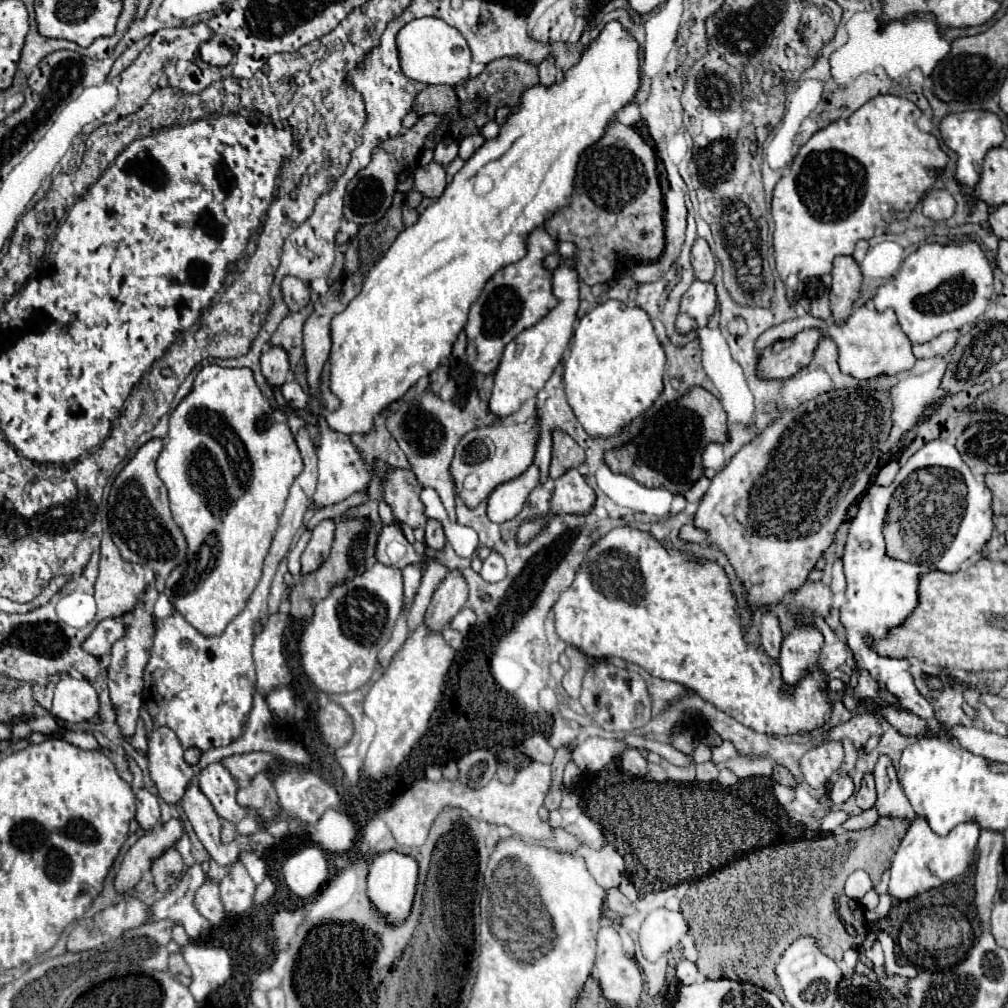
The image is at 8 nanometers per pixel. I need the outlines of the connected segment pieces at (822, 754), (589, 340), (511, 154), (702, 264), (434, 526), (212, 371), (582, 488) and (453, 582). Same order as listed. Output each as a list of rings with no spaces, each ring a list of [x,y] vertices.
[[[828,740],[814,746],[800,758],[800,770],[804,782],[812,788],[828,786],[828,782],[838,776],[842,760],[844,760],[842,742]]]
[[[608,300],[598,304],[592,312],[580,318],[574,330],[574,342],[570,346],[570,356],[564,362],[564,392],[566,400],[572,406],[578,422],[584,426],[590,438],[610,438],[618,436],[632,420],[644,414],[656,398],[660,396],[664,384],[664,364],[666,356],[662,344],[658,342],[652,322],[644,310],[636,306],[626,306],[618,300]]]
[[[608,22],[604,26],[604,30],[600,32],[600,36],[596,38],[596,42],[592,42],[584,54],[582,54],[582,60],[570,68],[568,72],[562,74],[562,80],[560,84],[554,84],[552,88],[544,88],[544,86],[534,86],[534,88],[528,88],[522,96],[522,106],[508,116],[506,124],[502,126],[498,138],[494,140],[486,140],[484,146],[480,146],[474,156],[464,164],[464,168],[454,176],[452,184],[444,190],[444,194],[432,204],[428,206],[418,222],[410,228],[406,228],[404,232],[400,232],[400,236],[396,238],[396,242],[390,246],[390,250],[384,254],[384,258],[368,272],[364,284],[362,284],[362,290],[358,292],[358,296],[348,304],[348,308],[340,314],[334,316],[332,320],[332,328],[330,328],[330,336],[332,336],[332,350],[330,350],[330,390],[332,394],[340,400],[340,406],[338,410],[330,412],[326,416],[328,420],[328,426],[332,426],[332,430],[336,432],[342,432],[342,434],[368,434],[372,432],[374,428],[374,418],[384,410],[388,408],[392,402],[400,400],[408,388],[412,384],[416,384],[420,378],[424,376],[430,376],[442,360],[446,360],[452,352],[452,344],[456,342],[458,334],[462,332],[464,324],[466,324],[466,318],[468,318],[468,310],[470,310],[470,304],[478,298],[480,290],[484,288],[484,282],[488,282],[488,278],[492,274],[496,274],[496,270],[512,264],[512,262],[518,262],[524,254],[526,254],[526,236],[544,224],[544,218],[548,218],[548,214],[552,214],[552,210],[560,210],[560,206],[566,206],[568,204],[568,194],[572,194],[572,182],[574,182],[574,176],[576,176],[576,164],[578,164],[578,158],[580,154],[592,146],[592,142],[598,142],[600,140],[600,134],[604,134],[606,126],[610,124],[610,118],[620,112],[636,94],[640,86],[640,72],[638,72],[638,42],[618,24],[618,22]]]
[[[696,240],[692,248],[692,268],[698,280],[702,282],[712,282],[714,278],[714,256],[706,244],[706,240]]]
[[[428,520],[426,524],[426,546],[430,550],[442,550],[446,544],[446,536],[444,536],[444,528],[438,520]]]
[[[204,366],[192,392],[170,414],[170,432],[156,470],[168,488],[170,510],[188,542],[188,560],[170,572],[164,594],[176,612],[204,636],[220,636],[244,610],[262,576],[262,562],[270,550],[288,490],[302,472],[300,452],[286,424],[286,412],[274,408],[260,392],[248,368]]]
[[[572,468],[556,480],[556,488],[550,498],[552,514],[588,514],[596,502],[596,492],[586,484],[584,476]]]
[[[450,572],[440,582],[440,586],[436,588],[436,592],[432,596],[432,602],[430,602],[426,616],[424,616],[424,624],[432,632],[440,634],[452,622],[452,618],[460,612],[466,598],[468,598],[466,580],[462,578],[460,572]]]

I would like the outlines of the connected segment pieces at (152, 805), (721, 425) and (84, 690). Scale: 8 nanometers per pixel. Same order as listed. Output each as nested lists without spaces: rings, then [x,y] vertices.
[[[144,788],[136,794],[136,820],[142,830],[152,830],[160,822],[158,798]]]
[[[696,388],[684,398],[666,404],[632,444],[606,452],[604,460],[612,472],[626,474],[646,488],[662,486],[672,494],[684,494],[704,476],[702,452],[712,442],[728,442],[728,420],[720,400],[704,388]]]
[[[62,678],[54,690],[54,704],[52,716],[62,718],[70,724],[90,722],[98,714],[98,694],[94,686],[80,678]]]

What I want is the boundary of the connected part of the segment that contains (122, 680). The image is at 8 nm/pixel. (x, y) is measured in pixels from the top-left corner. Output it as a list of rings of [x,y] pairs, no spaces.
[[[148,586],[140,606],[132,610],[130,614],[130,624],[128,624],[128,634],[116,642],[110,654],[110,670],[108,670],[108,690],[110,690],[110,700],[116,710],[116,722],[120,726],[122,738],[132,738],[142,706],[142,686],[140,674],[144,672],[144,666],[148,664],[148,638],[152,638],[152,618],[154,618],[154,602],[158,598],[158,592],[154,586]]]

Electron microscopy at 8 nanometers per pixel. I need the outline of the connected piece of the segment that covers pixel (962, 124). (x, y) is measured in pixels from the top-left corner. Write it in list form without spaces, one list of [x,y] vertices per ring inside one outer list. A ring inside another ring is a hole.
[[[968,110],[962,114],[948,114],[940,120],[938,124],[940,128],[940,136],[944,140],[944,144],[956,152],[958,160],[956,160],[956,170],[954,170],[954,180],[962,186],[964,196],[968,196],[968,206],[974,208],[976,204],[976,186],[982,174],[982,164],[984,164],[984,156],[988,150],[1002,146],[1004,142],[1004,130],[1002,130],[1002,122],[996,114],[992,112],[984,112],[984,110]]]

